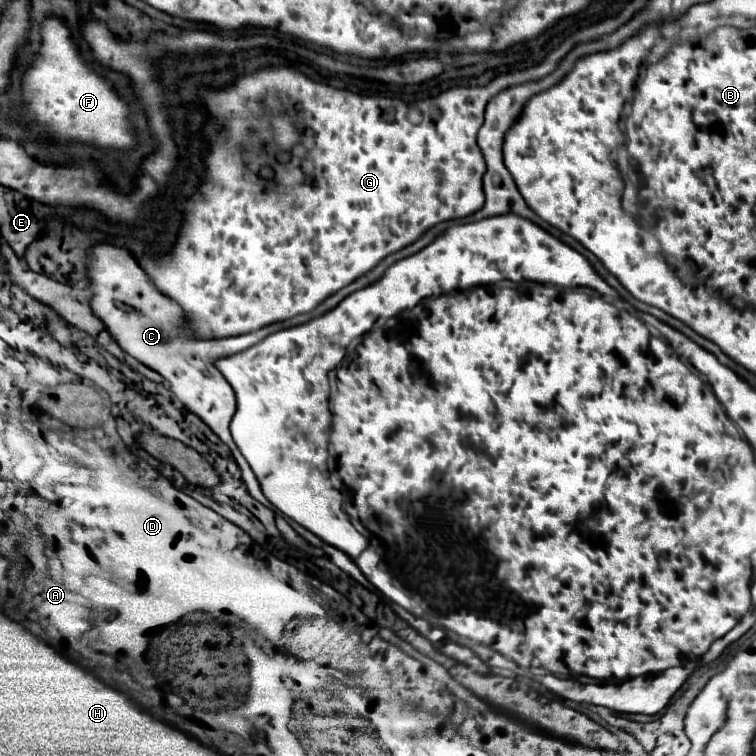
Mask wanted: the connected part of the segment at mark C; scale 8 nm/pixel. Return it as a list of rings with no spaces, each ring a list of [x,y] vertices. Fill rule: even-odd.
[[[448,220],[448,222],[442,222],[434,228],[430,228],[420,240],[416,240],[414,244],[386,256],[376,268],[372,268],[370,272],[366,272],[364,276],[356,278],[352,284],[344,286],[342,290],[338,290],[336,294],[328,296],[326,302],[318,304],[312,312],[308,314],[300,314],[300,316],[294,316],[290,320],[284,320],[284,322],[274,322],[274,324],[268,324],[260,330],[254,330],[254,332],[248,332],[248,334],[240,334],[240,336],[230,336],[230,338],[212,338],[212,340],[198,340],[198,338],[190,338],[186,334],[186,316],[182,312],[182,308],[178,308],[178,304],[174,300],[170,300],[168,296],[164,296],[162,292],[158,292],[158,288],[154,286],[154,282],[142,272],[142,268],[136,264],[136,260],[122,248],[116,248],[116,246],[108,246],[108,244],[102,244],[102,246],[94,246],[90,250],[90,290],[94,292],[94,298],[92,298],[92,308],[96,312],[96,316],[106,324],[108,332],[116,338],[116,342],[130,354],[134,356],[136,360],[144,362],[146,366],[150,366],[152,370],[160,372],[166,382],[170,384],[170,390],[178,396],[178,400],[188,408],[192,410],[196,416],[200,416],[202,422],[206,422],[214,434],[218,434],[222,438],[224,444],[228,444],[238,468],[242,470],[242,480],[252,496],[252,490],[260,490],[260,484],[254,476],[254,472],[250,470],[248,462],[244,460],[244,456],[240,454],[240,450],[236,448],[232,436],[230,436],[230,430],[228,430],[228,424],[236,412],[236,396],[234,396],[234,390],[232,386],[224,380],[224,376],[214,368],[214,360],[222,358],[222,356],[230,356],[230,354],[236,354],[236,352],[242,352],[254,344],[258,344],[260,340],[264,340],[266,336],[278,332],[278,330],[284,330],[288,326],[298,326],[302,322],[308,322],[310,318],[316,318],[316,316],[322,316],[326,314],[328,310],[332,310],[340,300],[344,300],[348,294],[376,282],[384,270],[388,266],[392,266],[394,262],[410,256],[410,254],[416,254],[418,250],[422,250],[424,246],[428,246],[436,236],[440,236],[444,230],[448,230],[450,226],[456,226],[460,224],[460,220]]]

